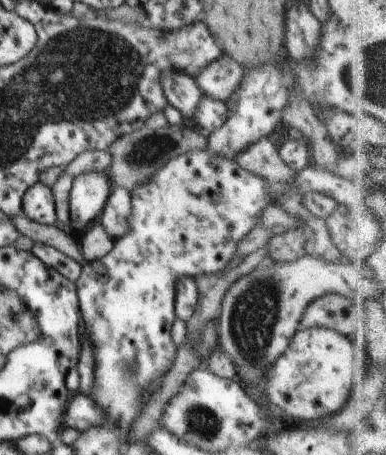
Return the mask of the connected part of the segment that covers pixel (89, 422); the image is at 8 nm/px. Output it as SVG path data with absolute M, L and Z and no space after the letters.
M83 394L71 398L62 418L64 426L81 432L104 424L106 420L97 406L98 404L95 404L93 399Z

